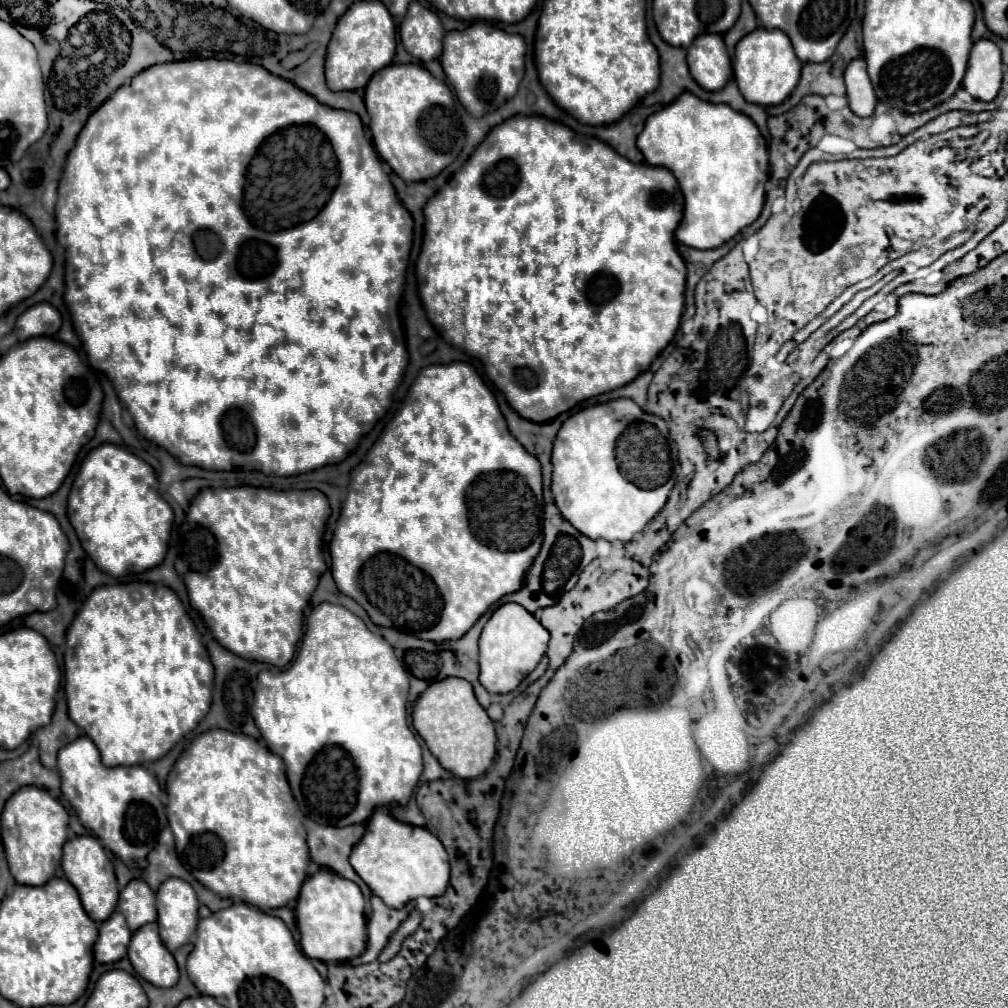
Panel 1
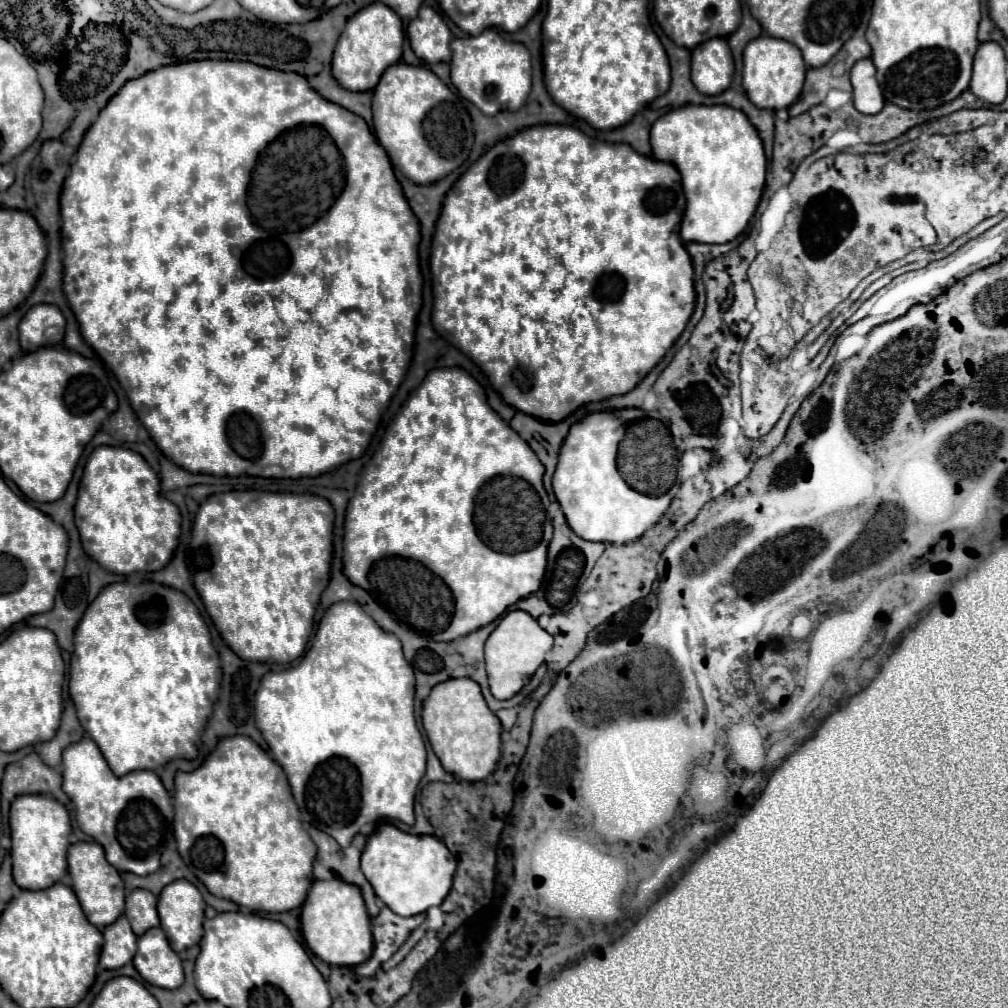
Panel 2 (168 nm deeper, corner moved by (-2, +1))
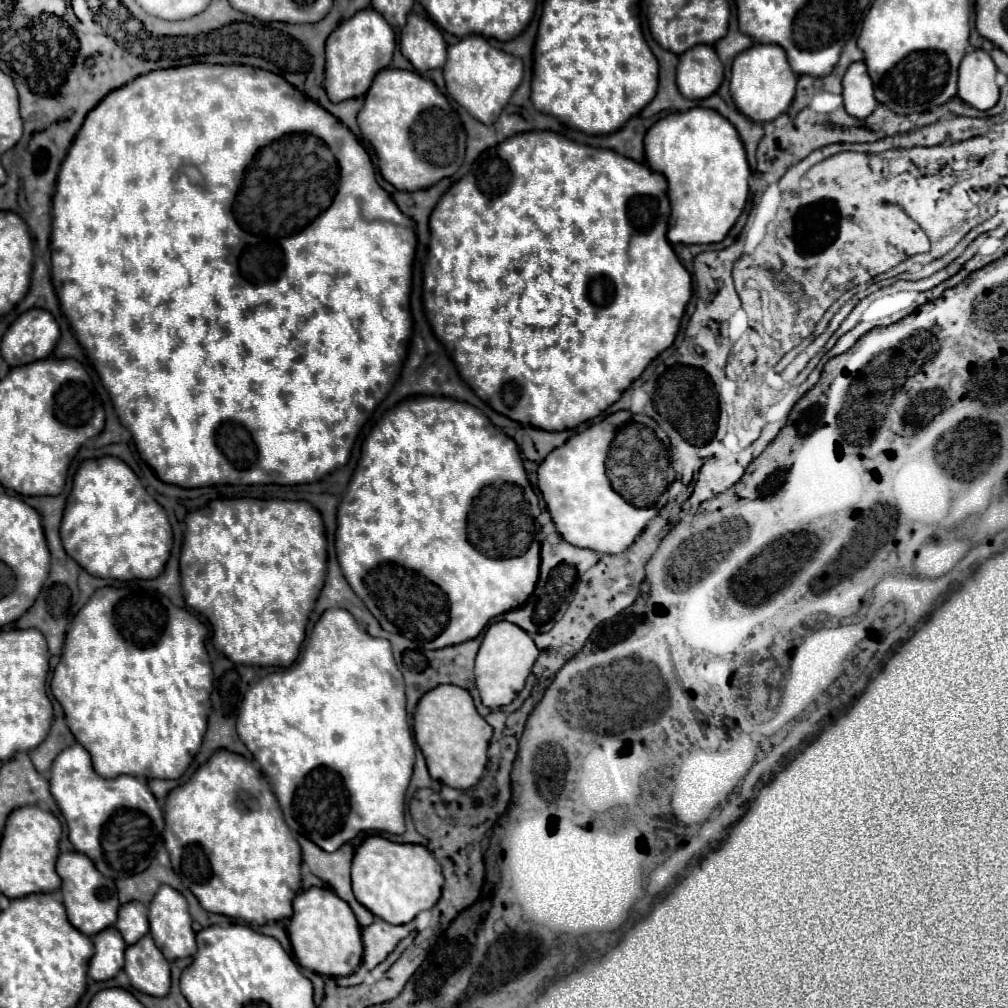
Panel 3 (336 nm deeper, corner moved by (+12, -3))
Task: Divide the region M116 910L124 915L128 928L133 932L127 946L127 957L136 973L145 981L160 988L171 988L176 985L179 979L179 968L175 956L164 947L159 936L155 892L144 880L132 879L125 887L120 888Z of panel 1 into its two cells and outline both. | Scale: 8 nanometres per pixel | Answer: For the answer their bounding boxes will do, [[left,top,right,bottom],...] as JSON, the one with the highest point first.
[[117,879,157,932],[127,922,179,988]]

